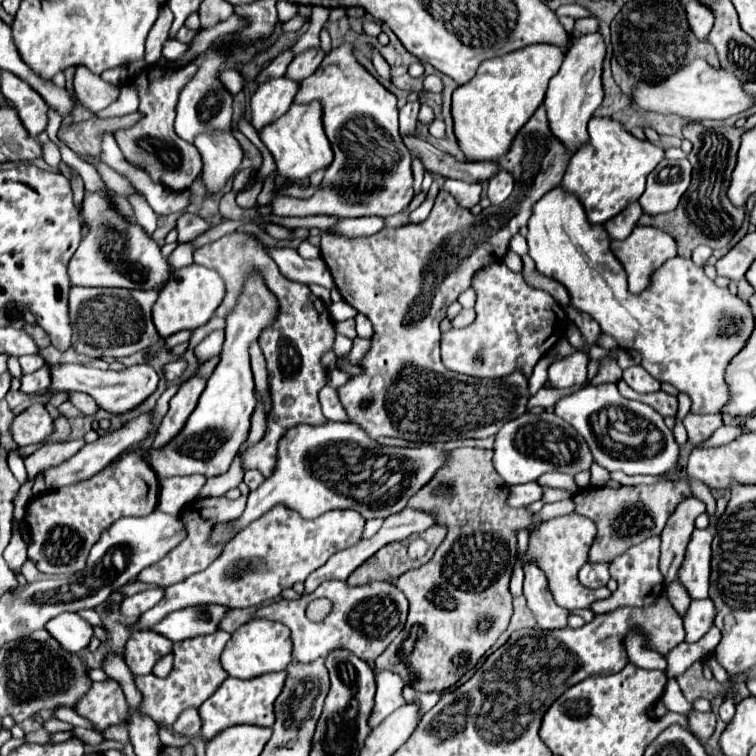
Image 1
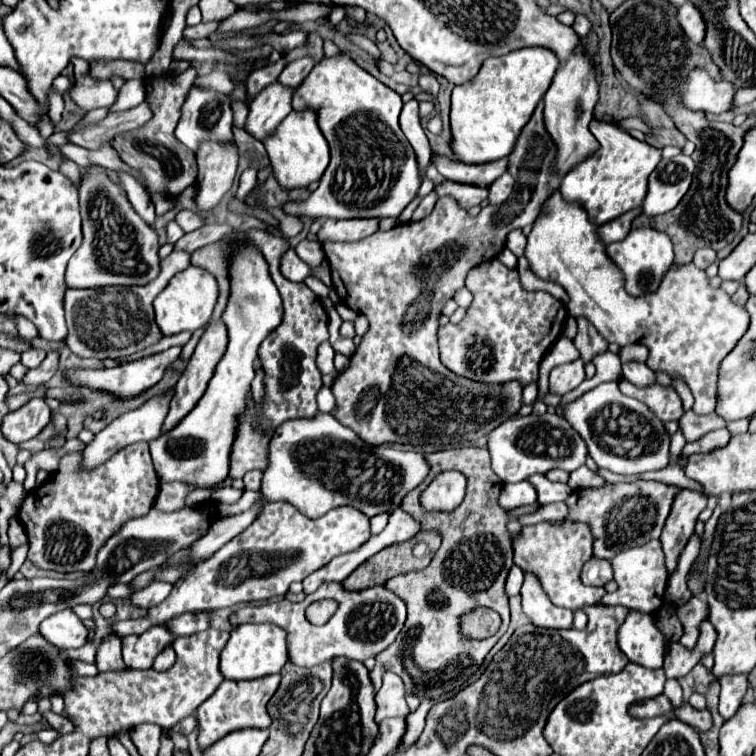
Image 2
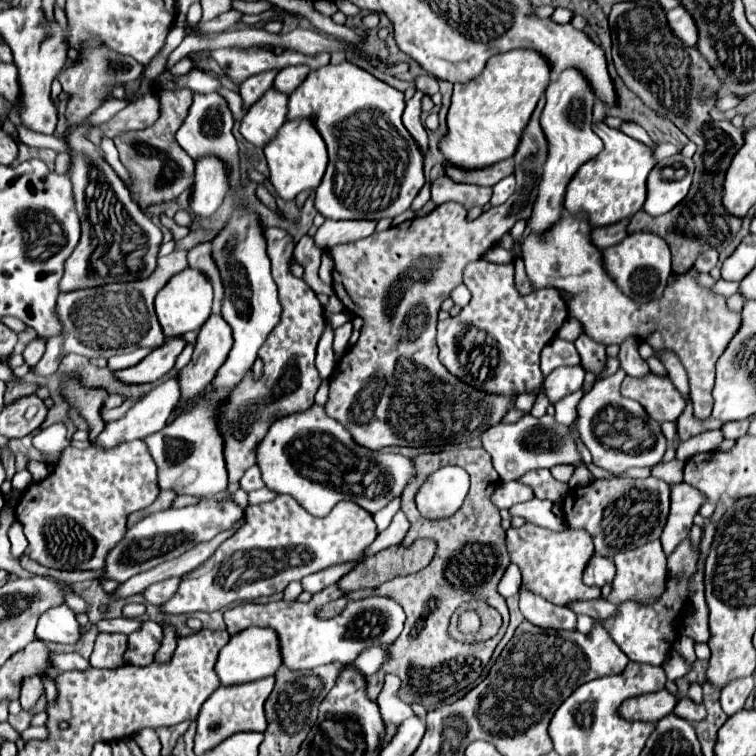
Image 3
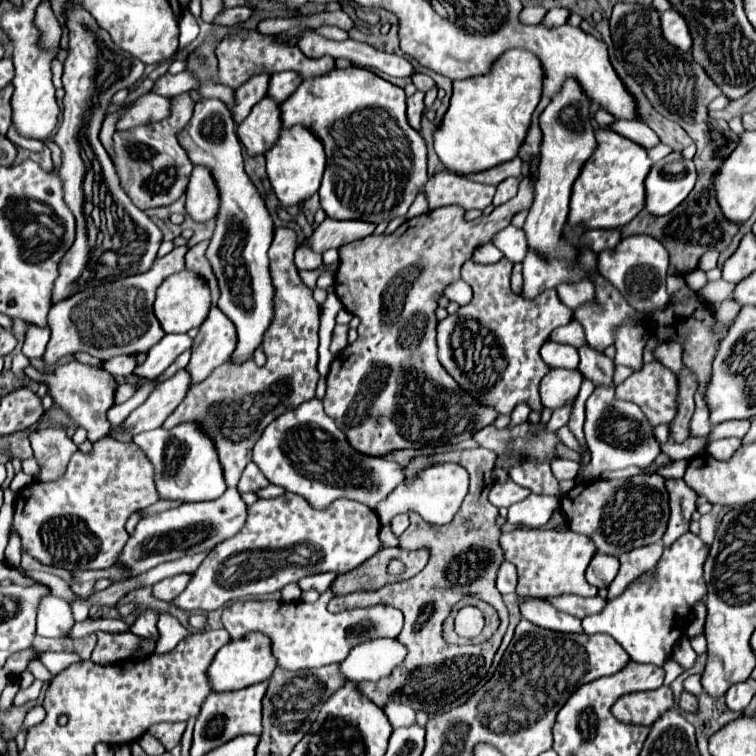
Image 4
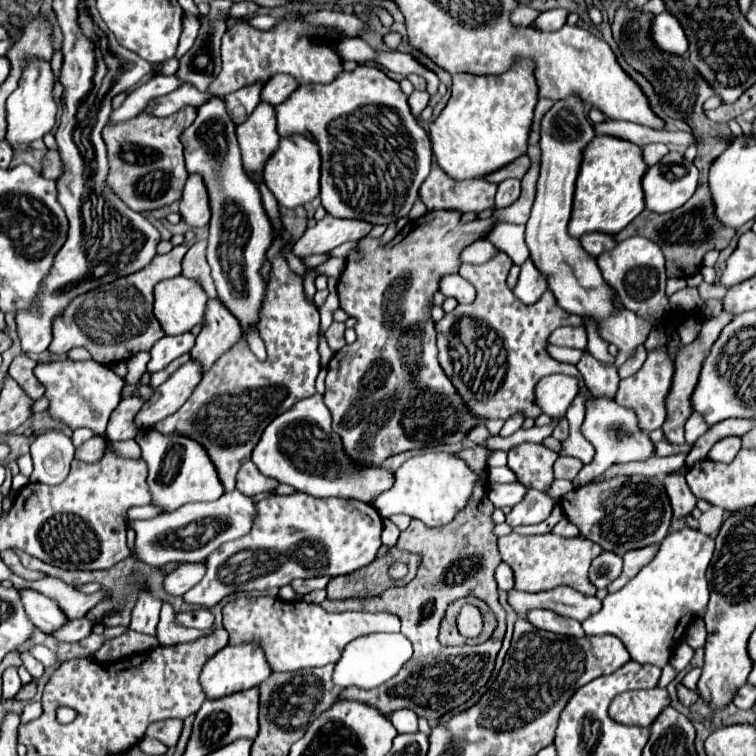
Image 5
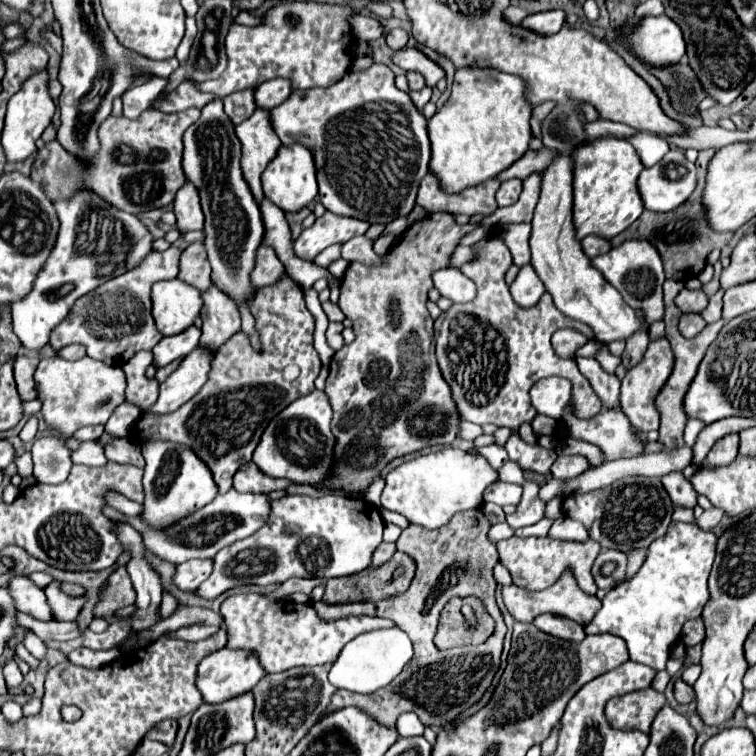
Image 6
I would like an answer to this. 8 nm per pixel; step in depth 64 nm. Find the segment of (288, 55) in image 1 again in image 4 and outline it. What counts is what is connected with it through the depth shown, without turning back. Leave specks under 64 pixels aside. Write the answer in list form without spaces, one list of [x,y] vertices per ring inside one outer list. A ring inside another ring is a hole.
[[[258,74],[258,76],[252,76],[236,90],[236,106],[232,110],[236,124],[240,124],[250,114],[252,106],[268,94],[268,82],[270,82],[268,74]]]

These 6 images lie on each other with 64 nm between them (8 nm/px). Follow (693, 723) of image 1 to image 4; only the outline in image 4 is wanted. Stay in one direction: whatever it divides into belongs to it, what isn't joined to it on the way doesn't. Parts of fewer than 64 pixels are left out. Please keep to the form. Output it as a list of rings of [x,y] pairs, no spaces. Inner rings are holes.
[[[682,692],[678,706],[680,706],[680,710],[684,710],[684,712],[696,712],[696,710],[698,710],[698,698],[692,696],[692,694],[688,694],[688,692]]]

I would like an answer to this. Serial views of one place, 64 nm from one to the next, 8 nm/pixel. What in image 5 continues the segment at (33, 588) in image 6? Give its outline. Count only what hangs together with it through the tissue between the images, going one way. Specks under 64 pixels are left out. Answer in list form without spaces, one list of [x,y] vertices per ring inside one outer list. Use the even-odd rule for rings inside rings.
[[[24,590],[24,606],[26,606],[26,612],[32,618],[34,626],[44,634],[52,634],[54,630],[58,630],[60,626],[64,626],[68,622],[66,614],[58,606],[58,602],[52,598],[46,598],[40,592]]]

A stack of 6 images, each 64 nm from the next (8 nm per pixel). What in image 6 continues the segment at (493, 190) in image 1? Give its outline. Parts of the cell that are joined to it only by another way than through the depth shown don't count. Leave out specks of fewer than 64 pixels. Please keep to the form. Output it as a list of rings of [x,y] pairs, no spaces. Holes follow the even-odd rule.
[[[514,178],[514,180],[502,182],[500,184],[500,190],[496,192],[498,206],[510,206],[510,204],[514,204],[518,200],[520,192],[522,192],[522,180],[516,180]]]

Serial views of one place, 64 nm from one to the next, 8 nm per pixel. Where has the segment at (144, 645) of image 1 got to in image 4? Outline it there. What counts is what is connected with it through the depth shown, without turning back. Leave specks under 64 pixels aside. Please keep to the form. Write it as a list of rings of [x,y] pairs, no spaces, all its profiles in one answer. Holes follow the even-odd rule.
[[[146,610],[138,616],[138,620],[132,624],[130,632],[134,636],[140,636],[140,638],[146,638],[146,640],[158,640],[158,628],[156,628],[156,622],[158,622],[158,616],[152,612],[152,610]]]

